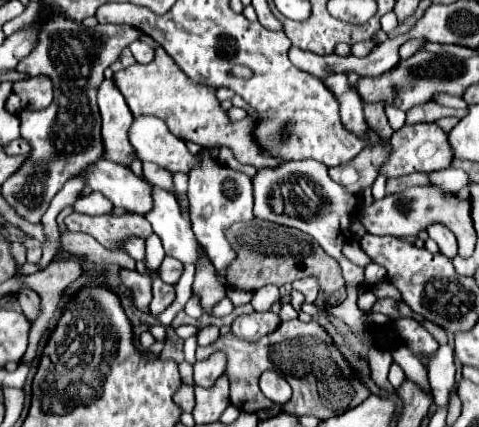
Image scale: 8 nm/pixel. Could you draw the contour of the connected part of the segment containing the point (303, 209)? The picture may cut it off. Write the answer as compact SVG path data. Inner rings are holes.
M314 159L290 161L278 169L260 169L254 177L254 215L278 225L300 229L312 235L320 247L334 257L342 267L346 287L354 285L358 293L366 291L364 269L342 257L342 245L352 237L350 223L356 211L356 195L350 195L342 185L334 183L328 167Z

